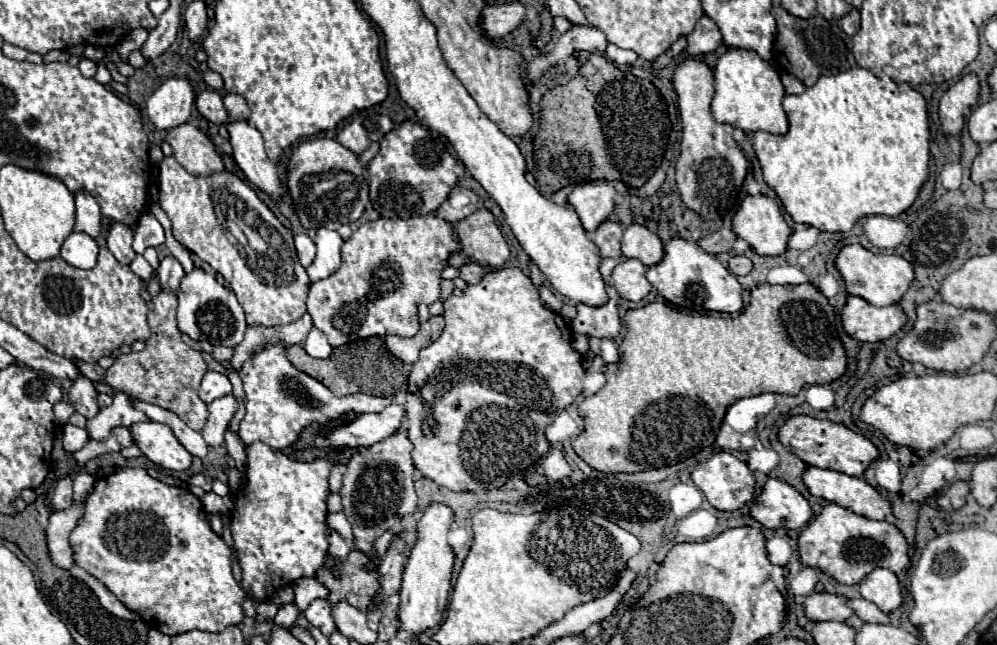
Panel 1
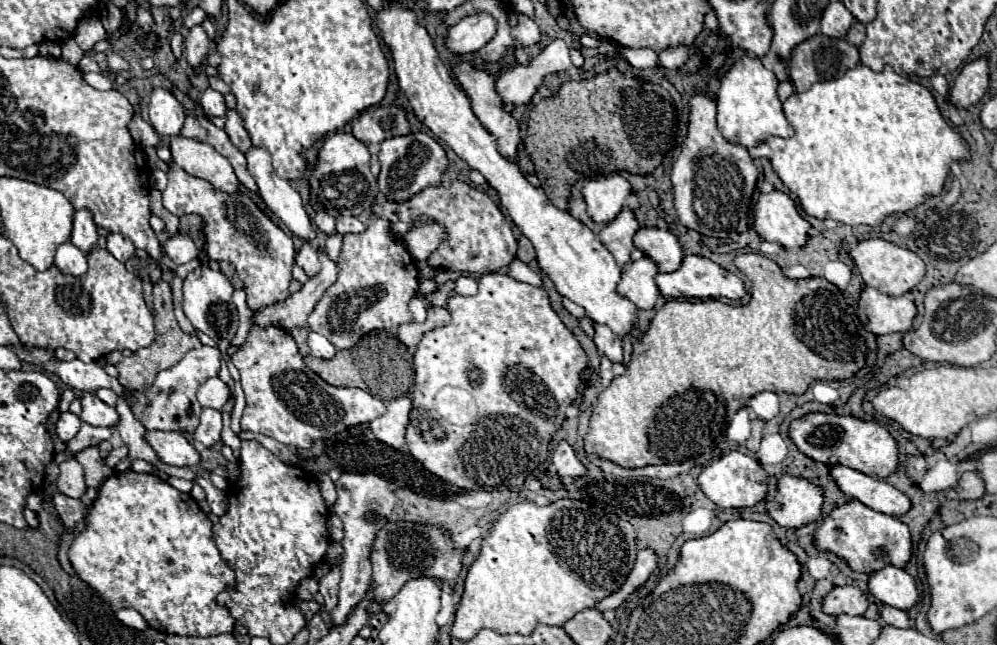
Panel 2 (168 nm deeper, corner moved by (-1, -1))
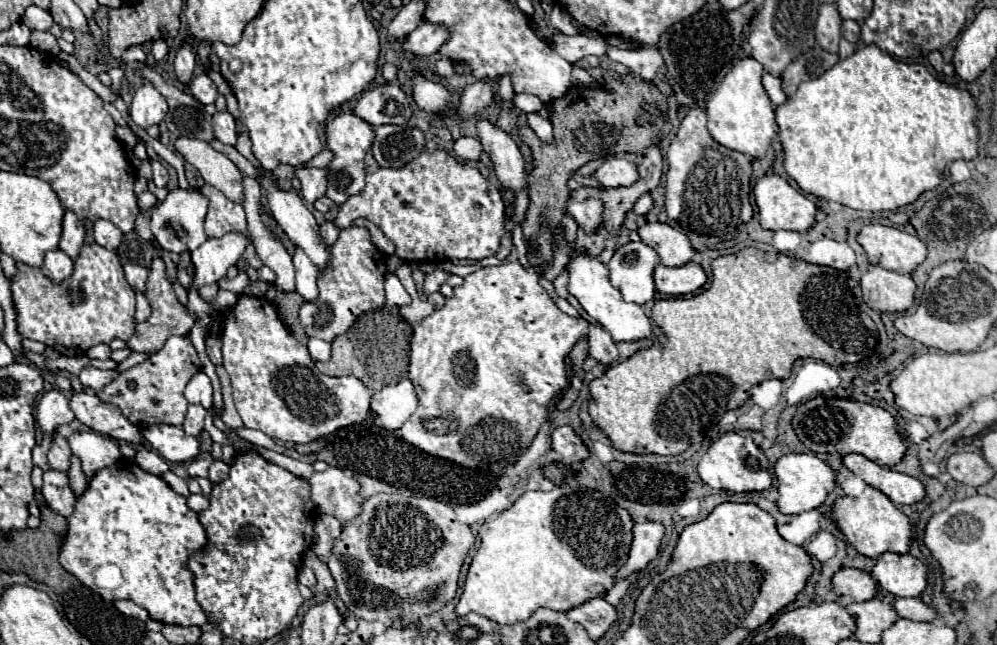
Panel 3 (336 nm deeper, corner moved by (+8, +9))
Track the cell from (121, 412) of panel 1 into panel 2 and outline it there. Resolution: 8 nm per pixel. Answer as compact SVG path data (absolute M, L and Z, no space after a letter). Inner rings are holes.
M82 422L82 426L80 426L78 434L76 434L68 444L66 444L66 446L68 446L68 448L66 448L66 452L56 454L56 456L54 456L54 460L56 460L58 464L62 464L64 460L72 458L76 452L80 452L80 450L84 450L84 448L88 448L88 446L98 446L102 440L108 440L108 438L112 436L112 432L114 432L114 430L116 430L116 426L102 428L102 426L90 426L90 424Z

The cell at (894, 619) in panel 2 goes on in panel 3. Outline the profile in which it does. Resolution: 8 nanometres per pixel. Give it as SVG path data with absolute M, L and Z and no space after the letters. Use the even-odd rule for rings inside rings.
M897 598L893 602L893 608L901 618L909 618L909 620L933 622L939 618L939 614L933 610L933 606L925 604L921 598Z

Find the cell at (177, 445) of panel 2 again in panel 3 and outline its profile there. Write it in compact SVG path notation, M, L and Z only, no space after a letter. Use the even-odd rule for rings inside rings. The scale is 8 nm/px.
M149 426L143 430L145 440L171 464L183 464L199 454L199 442L195 436L183 432L181 426Z

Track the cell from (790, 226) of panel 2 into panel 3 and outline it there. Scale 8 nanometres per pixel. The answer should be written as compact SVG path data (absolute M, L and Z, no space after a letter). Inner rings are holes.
M765 174L761 180L757 180L755 188L755 202L759 206L759 216L761 216L761 226L767 230L795 230L795 232L805 232L815 224L817 218L817 204L793 188L785 178L777 174Z

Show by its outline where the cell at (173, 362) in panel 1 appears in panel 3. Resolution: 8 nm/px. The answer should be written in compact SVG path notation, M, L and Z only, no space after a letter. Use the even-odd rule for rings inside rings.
M159 256L153 258L153 264L149 268L149 280L147 280L147 292L145 292L145 296L147 296L147 300L151 304L151 316L145 322L137 324L133 338L129 338L129 348L133 352L153 354L153 352L161 350L161 346L165 344L165 340L169 336L173 336L173 334L181 334L181 336L189 334L189 330L195 324L195 320L193 320L191 312L187 310L187 306L183 306L177 300L177 294L175 294L175 290L171 286L171 280L165 274L165 262Z

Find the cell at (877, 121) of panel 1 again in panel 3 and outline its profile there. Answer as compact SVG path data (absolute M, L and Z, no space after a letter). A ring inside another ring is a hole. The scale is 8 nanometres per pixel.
M873 44L859 48L849 58L843 58L833 68L829 68L823 76L809 80L809 82L803 82L799 86L799 90L795 92L795 96L791 96L783 106L775 108L775 116L777 116L777 124L779 124L779 138L781 138L781 144L785 148L785 170L787 170L787 174L799 184L799 188L805 194L815 194L815 196L825 198L825 200L835 200L835 202L841 202L841 204L855 208L855 210L877 212L877 210L897 210L901 206L907 206L907 204L915 202L925 190L935 190L939 184L943 184L945 170L951 162L955 162L959 158L961 160L973 160L979 154L979 146L977 146L977 140L979 140L979 130L977 130L979 110L975 106L973 94L969 90L961 90L961 88L955 88L951 84L945 84L927 66L899 62Z

